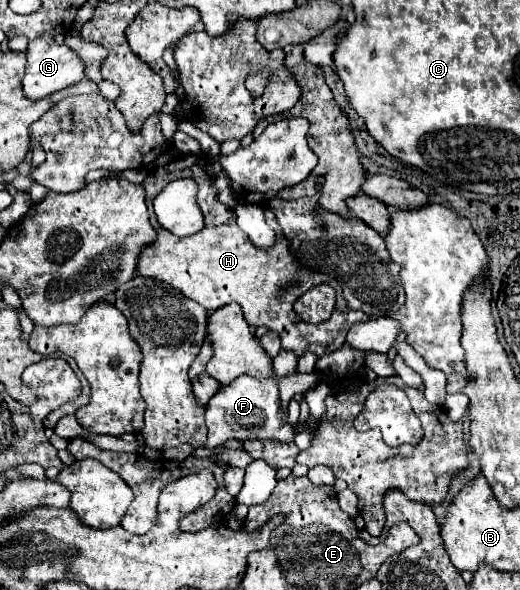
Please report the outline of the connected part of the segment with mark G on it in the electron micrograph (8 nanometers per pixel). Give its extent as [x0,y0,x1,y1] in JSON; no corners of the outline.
[24,35,84,99]

